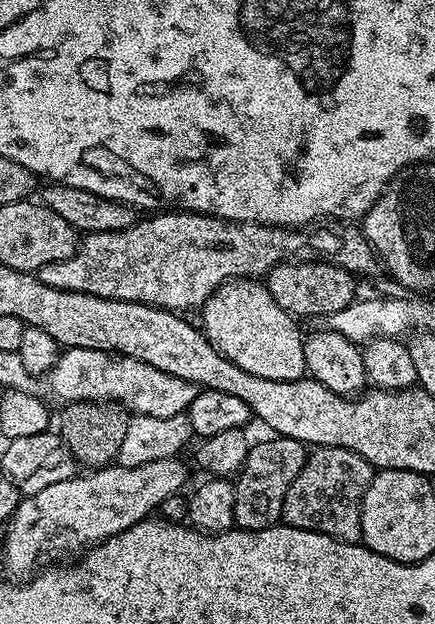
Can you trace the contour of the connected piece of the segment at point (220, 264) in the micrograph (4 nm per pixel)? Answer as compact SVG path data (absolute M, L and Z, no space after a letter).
M156 213L141 218L134 226L121 231L94 231L85 234L79 240L74 254L62 261L42 265L38 274L43 283L54 289L90 293L94 297L121 299L131 303L149 303L164 311L188 313L191 307L203 308L204 303L223 283L229 283L232 279L264 277L280 263L308 261L313 257L336 263L354 277L376 277L382 271L379 255L363 230L356 225L312 225L307 229L293 229L271 227L265 223L230 223L227 219L195 213Z

